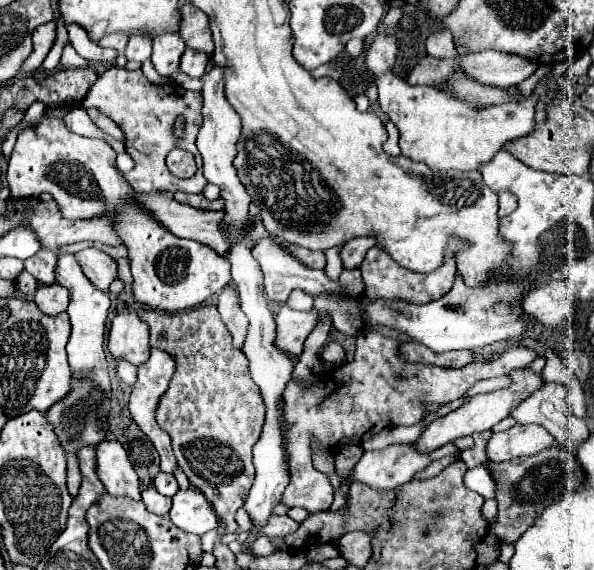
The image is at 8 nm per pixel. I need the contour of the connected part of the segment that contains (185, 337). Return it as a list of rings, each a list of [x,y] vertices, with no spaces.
[[[215,303],[201,305],[189,311],[179,311],[179,313],[159,313],[155,309],[143,307],[137,311],[137,315],[149,325],[151,347],[165,349],[177,365],[171,385],[167,393],[161,397],[157,409],[157,421],[163,425],[165,431],[169,431],[173,439],[173,451],[177,463],[183,469],[183,473],[189,477],[191,485],[199,487],[203,495],[207,495],[207,499],[213,501],[215,511],[223,517],[227,529],[237,531],[235,511],[243,505],[253,485],[255,467],[251,461],[251,449],[253,443],[261,437],[261,429],[265,421],[263,397],[259,393],[259,387],[249,375],[247,357],[243,355],[241,349],[233,347],[231,333],[225,327]]]

